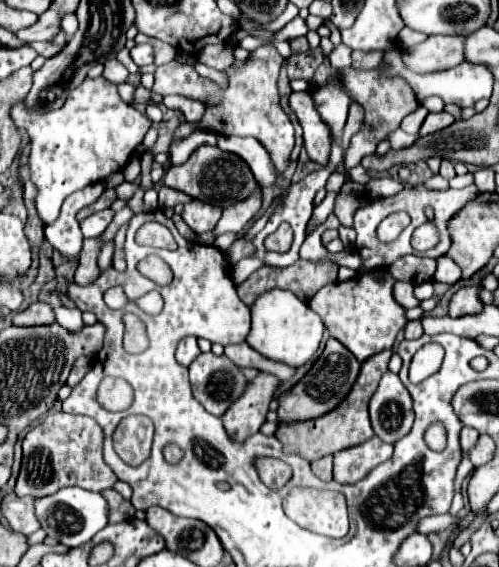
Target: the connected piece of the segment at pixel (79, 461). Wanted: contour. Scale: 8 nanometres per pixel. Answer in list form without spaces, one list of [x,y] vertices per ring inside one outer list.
[[[66,412],[48,414],[44,422],[34,426],[24,436],[22,470],[16,480],[18,496],[50,496],[66,486],[80,486],[92,492],[102,492],[116,484],[114,470],[102,458],[104,432],[88,416],[74,416]]]

